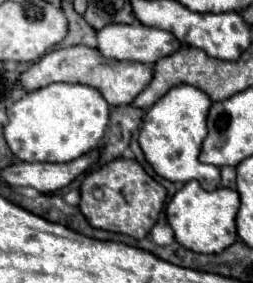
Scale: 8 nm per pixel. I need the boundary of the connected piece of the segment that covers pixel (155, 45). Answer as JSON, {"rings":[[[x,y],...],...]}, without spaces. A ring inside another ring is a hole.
{"rings":[[[109,24],[97,32],[97,50],[115,60],[155,64],[181,48],[171,32],[143,24]]]}

